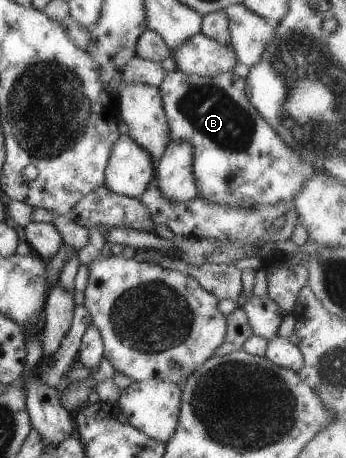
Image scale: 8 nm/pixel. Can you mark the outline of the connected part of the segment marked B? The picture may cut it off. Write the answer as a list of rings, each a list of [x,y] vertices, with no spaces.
[[[183,71],[166,72],[157,85],[159,95],[169,127],[169,142],[175,139],[189,141],[193,147],[193,161],[191,171],[195,181],[195,189],[201,199],[227,205],[227,207],[243,207],[251,209],[257,205],[275,205],[279,201],[290,201],[299,193],[305,181],[315,173],[324,171],[311,167],[307,161],[301,161],[295,149],[291,149],[275,131],[273,127],[259,115],[245,97],[244,79],[223,72],[211,77],[195,77]]]

